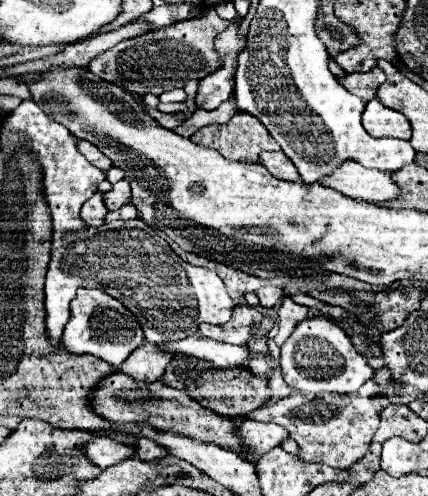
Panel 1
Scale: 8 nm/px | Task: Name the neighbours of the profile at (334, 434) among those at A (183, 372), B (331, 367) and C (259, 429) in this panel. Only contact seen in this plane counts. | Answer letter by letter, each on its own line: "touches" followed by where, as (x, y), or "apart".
A: touches (253, 409)
B: touches (331, 392)
C: touches (270, 422)

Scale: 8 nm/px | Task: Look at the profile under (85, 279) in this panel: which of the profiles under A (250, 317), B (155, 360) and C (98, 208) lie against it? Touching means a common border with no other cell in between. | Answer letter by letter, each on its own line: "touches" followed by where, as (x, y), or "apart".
A: touches (217, 324)
B: touches (152, 342)
C: touches (83, 220)

